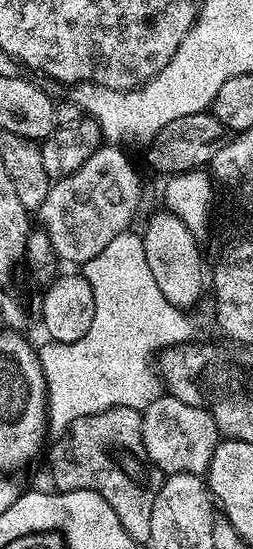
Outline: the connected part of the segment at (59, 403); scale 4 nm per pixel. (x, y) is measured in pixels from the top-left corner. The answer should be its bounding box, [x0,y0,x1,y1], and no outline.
[38,292,195,434]

